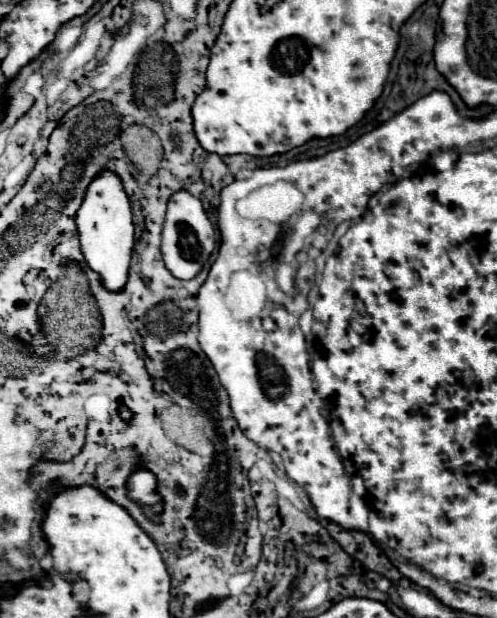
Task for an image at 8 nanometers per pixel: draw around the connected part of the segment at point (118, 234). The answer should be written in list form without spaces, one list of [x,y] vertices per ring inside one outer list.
[[[100,172],[88,186],[86,198],[76,214],[76,228],[80,238],[80,252],[84,256],[86,266],[100,276],[104,288],[108,288],[110,292],[124,290],[124,284],[128,280],[130,256],[134,248],[134,224],[130,200],[122,188],[120,178],[114,172]]]

